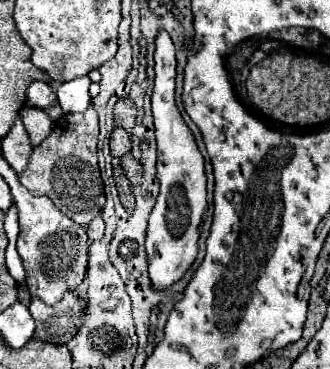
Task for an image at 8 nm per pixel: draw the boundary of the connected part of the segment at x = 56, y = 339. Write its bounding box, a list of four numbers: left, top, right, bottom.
[28,293,82,343]

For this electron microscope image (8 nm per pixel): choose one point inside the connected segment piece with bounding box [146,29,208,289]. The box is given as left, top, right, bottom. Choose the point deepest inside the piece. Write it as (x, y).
(172, 244)

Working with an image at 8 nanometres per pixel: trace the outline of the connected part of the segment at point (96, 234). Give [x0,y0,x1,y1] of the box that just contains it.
[88,215,104,241]

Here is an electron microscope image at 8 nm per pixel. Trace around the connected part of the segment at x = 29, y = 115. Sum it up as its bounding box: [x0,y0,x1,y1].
[20,107,52,145]

